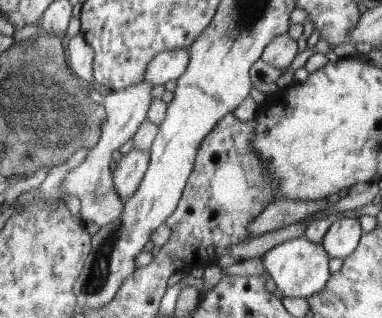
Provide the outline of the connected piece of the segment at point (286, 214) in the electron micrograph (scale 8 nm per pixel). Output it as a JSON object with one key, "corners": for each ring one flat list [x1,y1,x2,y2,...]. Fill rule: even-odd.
{"corners":[[304,199,272,201,247,226,248,238,266,236,272,231,298,224,309,213,315,212,320,205,322,205,322,201,320,203,314,203,314,201,304,201]]}

